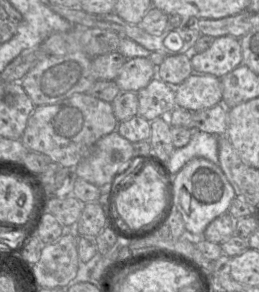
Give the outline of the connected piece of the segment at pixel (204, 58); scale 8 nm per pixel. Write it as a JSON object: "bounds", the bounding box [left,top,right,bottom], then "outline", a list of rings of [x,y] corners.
{"bounds":[190,37,243,78],"outline":[[[216,37],[205,51],[190,53],[190,61],[194,73],[221,78],[243,63],[240,38]]]}

